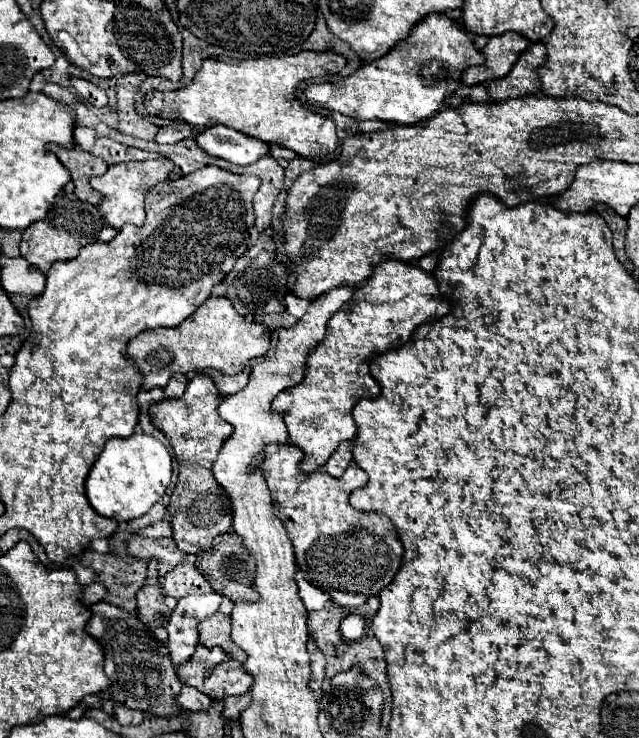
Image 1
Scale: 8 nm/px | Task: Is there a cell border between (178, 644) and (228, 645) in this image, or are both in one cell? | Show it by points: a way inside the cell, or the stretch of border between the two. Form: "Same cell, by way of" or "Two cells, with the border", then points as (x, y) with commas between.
Two cells, with the border (199, 644), (199, 623), (202, 623), (205, 619), (207, 619), (207, 617), (214, 615), (219, 610)

